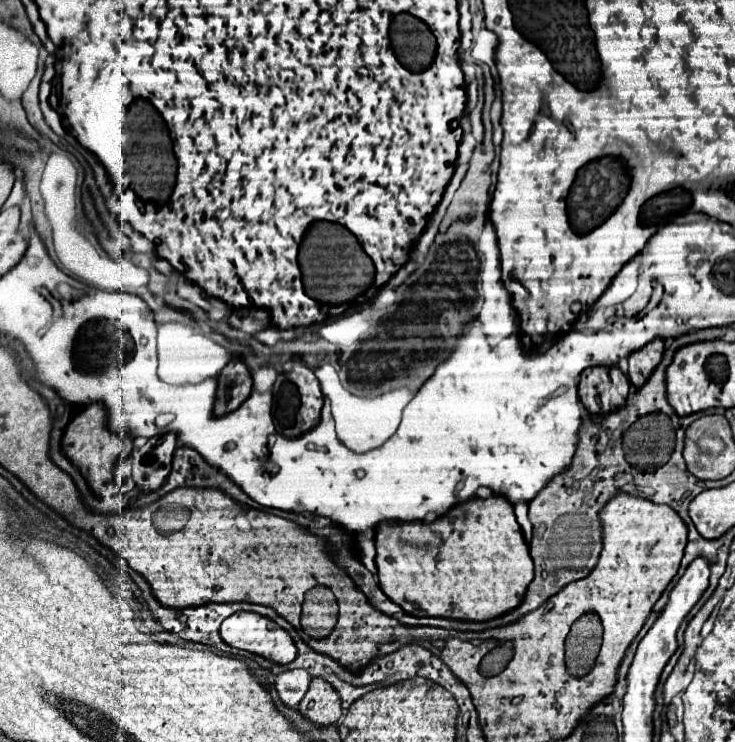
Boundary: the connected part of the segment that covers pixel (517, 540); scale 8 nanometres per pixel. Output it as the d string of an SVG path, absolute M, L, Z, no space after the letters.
M489 496L489 498L473 498L461 504L455 504L453 508L449 508L449 512L445 516L439 516L433 522L423 522L423 520L415 520L415 522L381 522L377 526L377 534L375 534L375 548L377 548L377 576L379 576L379 586L381 590L395 602L399 604L405 612L413 614L413 616L441 616L441 618L457 618L457 620L489 620L495 616L501 616L507 610L513 610L515 606L521 604L523 594L529 586L529 582L533 580L533 560L529 554L529 546L527 540L523 536L523 530L515 518L515 508L507 502L505 496Z

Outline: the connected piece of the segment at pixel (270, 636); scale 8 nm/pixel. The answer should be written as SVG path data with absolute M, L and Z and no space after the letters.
M235 612L225 618L221 638L233 648L261 654L279 664L289 664L297 656L293 638L271 618L255 612Z

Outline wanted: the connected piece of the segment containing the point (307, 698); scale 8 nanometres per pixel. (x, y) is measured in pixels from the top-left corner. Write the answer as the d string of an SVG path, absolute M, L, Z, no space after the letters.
M313 678L307 694L299 702L299 712L321 726L335 724L343 712L341 698L331 684L325 684L321 678Z

